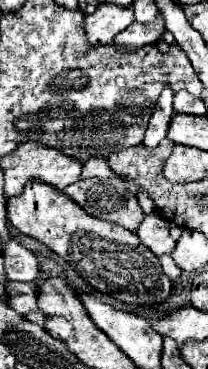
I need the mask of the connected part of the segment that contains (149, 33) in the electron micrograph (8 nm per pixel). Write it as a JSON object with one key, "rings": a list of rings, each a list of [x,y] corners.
{"rings":[[[160,16],[160,20],[156,20],[156,24],[140,24],[134,22],[130,24],[130,28],[126,28],[124,32],[120,32],[116,36],[116,44],[122,46],[124,50],[132,52],[138,50],[144,44],[154,44],[162,34],[164,34],[164,18]]]}

